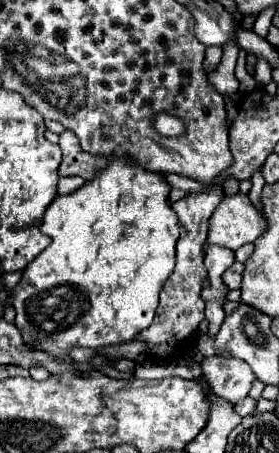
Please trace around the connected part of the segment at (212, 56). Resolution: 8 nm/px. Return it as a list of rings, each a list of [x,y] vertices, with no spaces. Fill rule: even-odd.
[[[209,47],[205,53],[205,63],[203,63],[205,71],[213,71],[217,67],[219,59],[221,59],[221,47]]]

